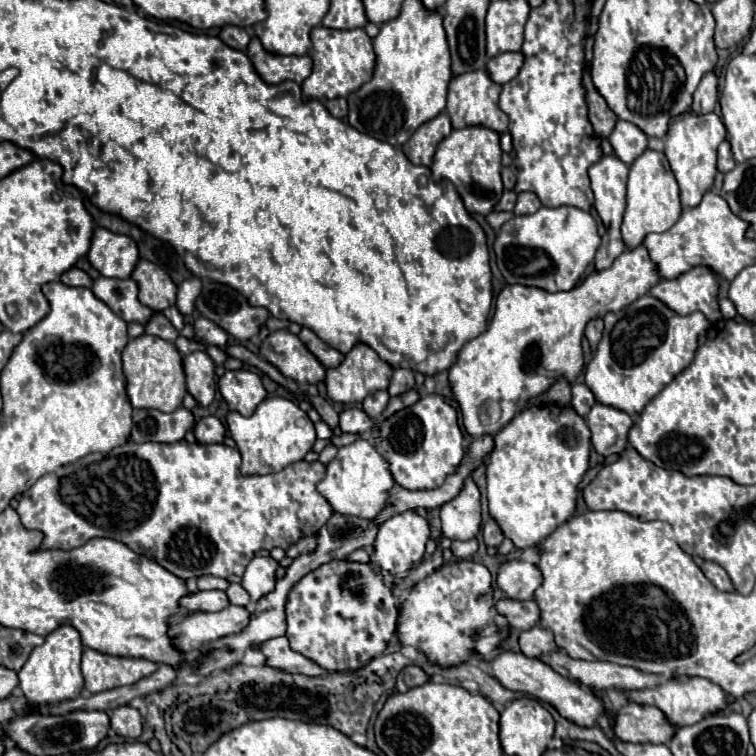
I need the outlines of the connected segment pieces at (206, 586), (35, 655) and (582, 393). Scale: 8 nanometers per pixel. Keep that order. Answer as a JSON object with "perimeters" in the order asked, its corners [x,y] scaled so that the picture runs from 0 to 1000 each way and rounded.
{"perimeters":[[[[267,761],[261,767],[261,776],[263,780],[294,780],[299,782],[303,770],[299,766],[283,763],[280,761]]],[[[85,825],[74,831],[71,836],[66,836],[61,841],[61,849],[42,860],[37,876],[24,889],[26,910],[32,921],[48,929],[58,929],[58,931],[77,931],[77,929],[98,926],[101,921],[106,921],[111,910],[111,894],[106,886],[108,860],[111,854],[108,854],[106,836],[98,828]]],[[[757,508],[757,540],[767,548],[775,550],[783,540],[783,534],[788,532],[786,521],[780,519],[780,513],[775,508]]]]}

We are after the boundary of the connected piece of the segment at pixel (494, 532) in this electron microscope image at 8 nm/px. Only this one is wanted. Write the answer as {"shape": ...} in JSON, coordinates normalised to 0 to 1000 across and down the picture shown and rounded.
{"shape":[[[648,685],[648,688],[640,693],[640,717],[643,717],[643,722],[661,722],[664,714],[667,714],[664,698],[656,693],[656,688]]]}

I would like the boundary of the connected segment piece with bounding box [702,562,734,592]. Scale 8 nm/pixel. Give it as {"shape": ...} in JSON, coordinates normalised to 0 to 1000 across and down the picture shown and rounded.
{"shape":[[[931,743],[931,746],[929,746],[929,757],[931,757],[931,762],[934,762],[950,780],[960,780],[960,783],[968,783],[968,780],[971,780],[971,775],[968,775],[960,754],[952,751],[947,743]]]}

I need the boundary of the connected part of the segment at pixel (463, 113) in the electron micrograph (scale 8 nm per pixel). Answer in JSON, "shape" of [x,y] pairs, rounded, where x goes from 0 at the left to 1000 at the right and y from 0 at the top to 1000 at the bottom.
{"shape":[[[630,93],[630,95],[614,95],[614,101],[601,101],[593,116],[593,151],[598,159],[601,169],[614,169],[624,164],[638,164],[659,177],[672,175],[672,153],[661,146],[659,140],[659,127],[661,127],[661,111],[656,111],[648,101],[646,93]]]}

